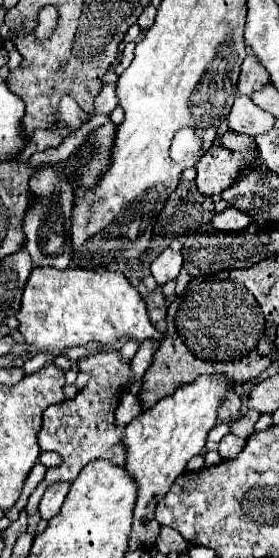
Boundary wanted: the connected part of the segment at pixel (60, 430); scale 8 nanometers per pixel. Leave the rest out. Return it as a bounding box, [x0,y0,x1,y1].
[27,350,131,535]

